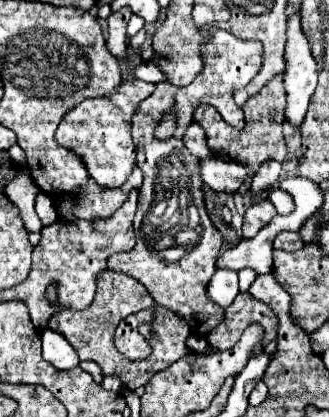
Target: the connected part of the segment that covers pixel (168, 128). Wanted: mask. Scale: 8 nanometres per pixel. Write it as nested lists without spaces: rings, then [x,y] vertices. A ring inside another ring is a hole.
[[[166,112],[163,114],[160,122],[158,123],[154,136],[159,140],[166,140],[173,138],[177,130],[177,120],[176,115],[173,112]]]

